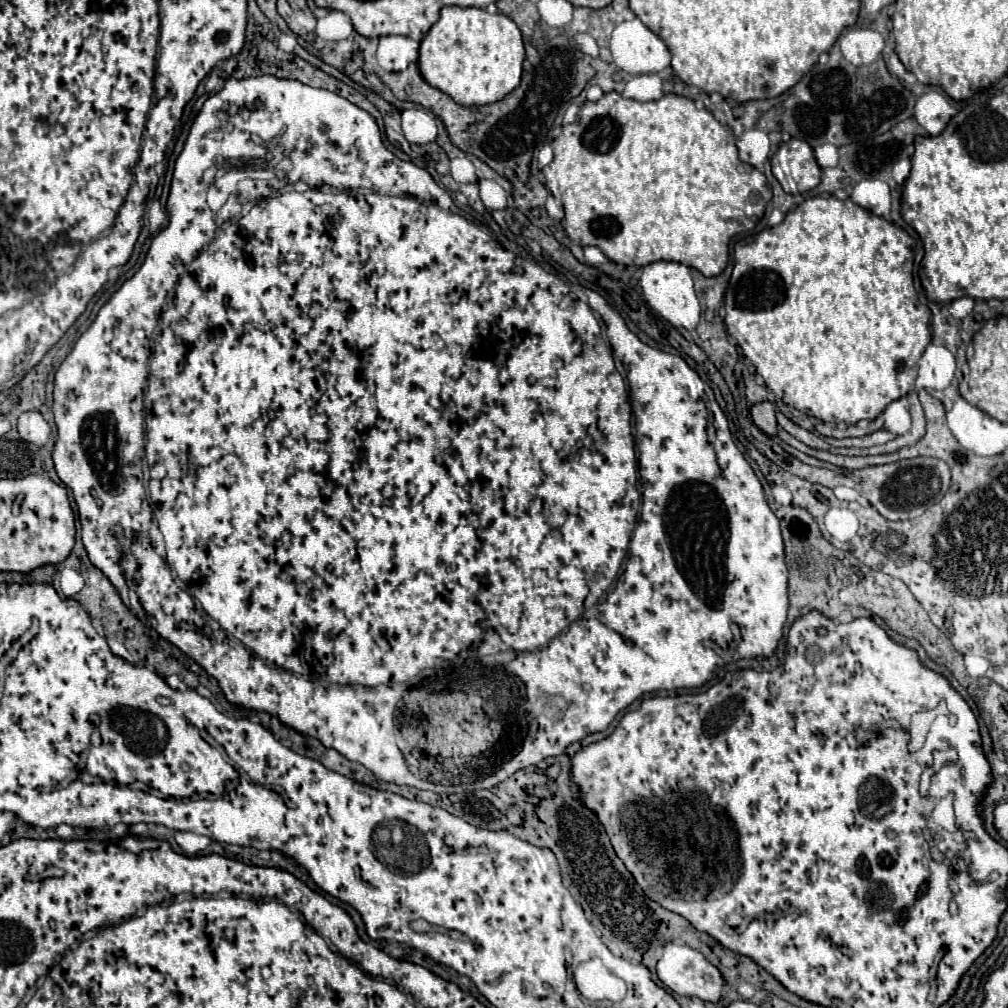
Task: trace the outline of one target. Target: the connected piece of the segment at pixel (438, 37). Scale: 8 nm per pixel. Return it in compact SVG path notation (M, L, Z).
M450 5L440 11L440 19L422 39L418 69L434 89L450 95L458 105L474 107L500 101L516 89L522 61L522 35L510 17L502 13L490 15L486 9Z

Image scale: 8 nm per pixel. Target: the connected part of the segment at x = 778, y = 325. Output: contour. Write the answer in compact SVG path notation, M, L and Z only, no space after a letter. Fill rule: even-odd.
M834 195L810 197L802 205L798 205L794 211L790 211L780 225L764 229L756 235L750 235L734 245L736 263L734 263L734 271L726 289L726 303L724 303L726 331L730 337L736 339L744 357L756 365L758 375L762 375L762 379L766 381L766 387L770 387L774 395L784 399L788 405L824 423L840 423L840 421L858 423L862 419L872 421L884 411L886 405L890 405L892 401L912 391L916 371L918 371L918 359L922 357L922 351L930 343L930 327L928 327L930 309L918 301L918 295L912 283L912 261L914 261L912 245L914 245L914 239L904 229L892 225L884 217L870 213L868 209L852 203L850 199L840 201Z

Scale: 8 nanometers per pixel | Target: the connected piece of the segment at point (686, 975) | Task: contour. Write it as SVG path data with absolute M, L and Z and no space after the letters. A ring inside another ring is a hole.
M666 943L662 957L656 963L656 975L658 979L670 987L674 993L684 995L684 997L698 997L702 1001L718 1001L722 991L724 991L724 979L720 971L710 965L702 953L688 945L678 945L678 943Z

